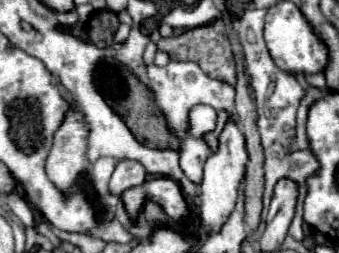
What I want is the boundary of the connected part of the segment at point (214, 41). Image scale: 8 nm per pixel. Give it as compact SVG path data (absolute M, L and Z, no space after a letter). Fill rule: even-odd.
M214 20L208 26L200 26L194 30L188 30L180 36L172 36L166 40L158 42L158 48L168 52L172 60L192 60L196 62L210 78L228 82L228 84L236 84L236 70L234 70L234 58L232 58L232 50L228 44L228 38L224 34L224 22L222 20ZM206 58L206 60L204 60Z

